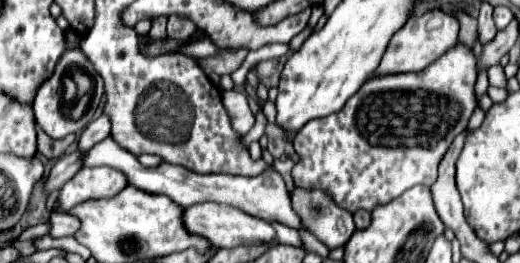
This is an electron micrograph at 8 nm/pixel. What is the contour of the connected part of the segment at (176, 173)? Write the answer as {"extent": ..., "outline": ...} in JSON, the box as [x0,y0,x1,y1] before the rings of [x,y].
{"extent":[84,136,304,230],"outline":[[[112,136],[104,138],[92,150],[86,152],[84,166],[112,166],[116,170],[122,170],[130,178],[132,186],[136,186],[148,194],[164,194],[182,208],[192,206],[194,202],[218,202],[218,204],[234,206],[234,208],[238,208],[238,210],[242,210],[254,218],[266,220],[270,224],[278,222],[278,224],[284,224],[284,226],[294,228],[294,230],[304,230],[300,216],[292,208],[290,192],[288,192],[282,176],[272,166],[268,166],[262,174],[252,176],[252,178],[228,176],[228,174],[202,176],[202,174],[196,174],[196,172],[190,172],[182,166],[172,166],[172,164],[160,164],[156,168],[144,168],[136,160],[136,156],[130,154],[128,150],[124,150],[122,146],[118,146]]]}

